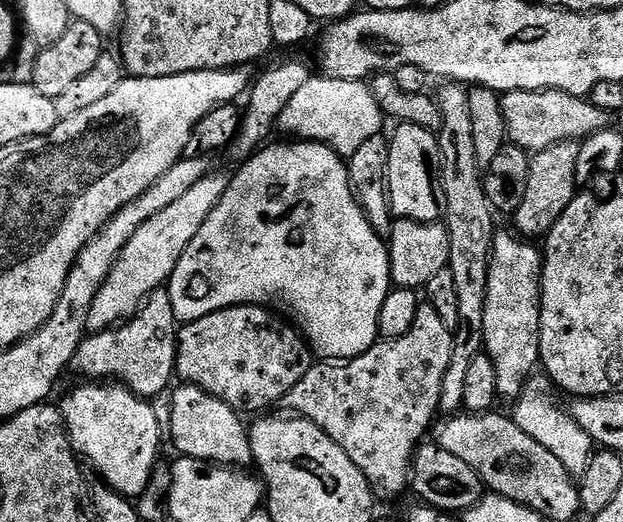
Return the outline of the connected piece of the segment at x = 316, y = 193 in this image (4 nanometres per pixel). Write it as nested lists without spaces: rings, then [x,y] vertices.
[[[283,140],[280,146],[267,144],[242,163],[239,175],[228,185],[223,198],[209,212],[205,224],[193,236],[189,248],[181,256],[177,268],[169,279],[169,289],[173,300],[173,312],[180,323],[196,322],[201,316],[209,316],[218,310],[230,306],[242,306],[252,300],[261,300],[264,307],[278,312],[284,319],[290,320],[300,334],[307,339],[308,346],[320,359],[346,360],[356,358],[375,345],[379,338],[379,317],[381,304],[385,304],[385,296],[393,289],[391,280],[391,256],[389,246],[379,233],[369,224],[365,212],[359,206],[354,190],[351,189],[351,177],[347,171],[347,163],[335,150],[322,146],[320,142],[305,142],[302,140]]]

